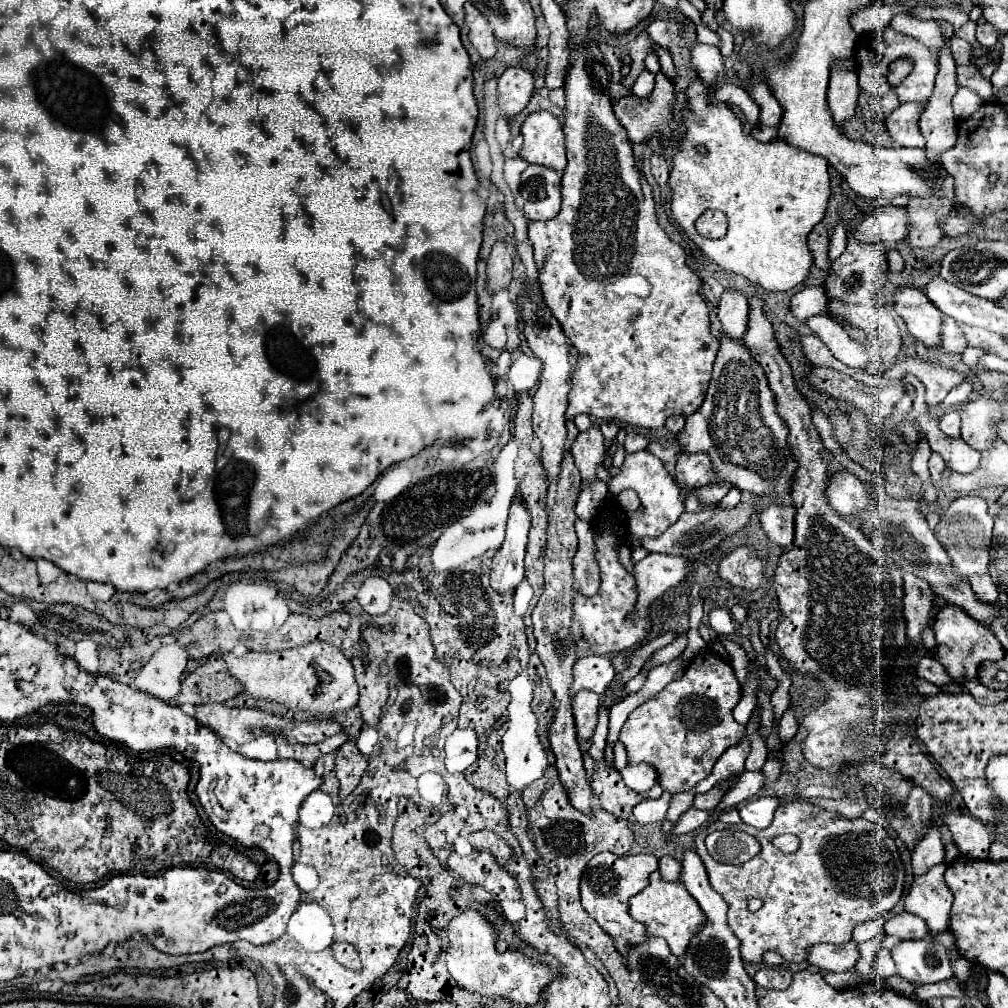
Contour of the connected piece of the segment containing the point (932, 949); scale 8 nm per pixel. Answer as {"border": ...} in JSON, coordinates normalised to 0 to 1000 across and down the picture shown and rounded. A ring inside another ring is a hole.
{"border":[[[892,935],[884,942],[884,950],[890,956],[890,966],[906,976],[926,976],[945,968],[939,942],[932,935]]]}

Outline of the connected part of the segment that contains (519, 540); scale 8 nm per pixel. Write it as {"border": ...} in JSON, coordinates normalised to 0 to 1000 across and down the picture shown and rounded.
{"border":[[[511,494],[507,500],[507,506],[505,506],[501,538],[489,552],[487,583],[491,583],[491,587],[495,587],[495,589],[511,587],[521,573],[519,554],[521,554],[525,522],[527,522],[527,512],[525,512],[519,496]]]}

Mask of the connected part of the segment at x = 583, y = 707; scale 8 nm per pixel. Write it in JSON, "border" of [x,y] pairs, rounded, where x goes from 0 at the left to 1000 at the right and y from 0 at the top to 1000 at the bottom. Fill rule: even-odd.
{"border":[[[572,687],[568,692],[568,710],[570,710],[570,722],[572,722],[572,734],[580,738],[590,724],[592,718],[592,704],[594,704],[596,692],[590,687]]]}

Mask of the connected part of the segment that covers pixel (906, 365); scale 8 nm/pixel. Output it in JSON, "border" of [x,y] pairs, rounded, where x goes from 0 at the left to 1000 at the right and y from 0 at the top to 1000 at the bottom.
{"border":[[[900,355],[894,361],[890,361],[888,365],[910,373],[918,381],[918,387],[920,387],[918,399],[922,403],[932,401],[945,383],[955,379],[955,375],[951,371],[932,363],[930,359],[918,359],[918,357],[912,357],[912,355]]]}

